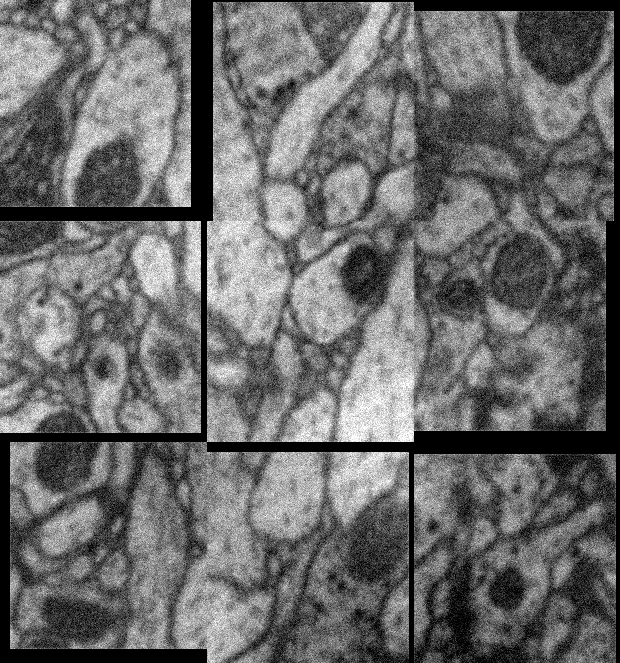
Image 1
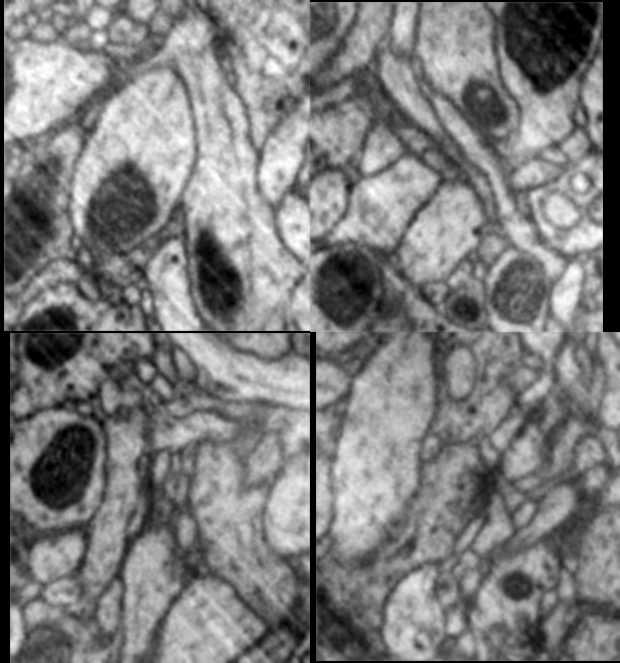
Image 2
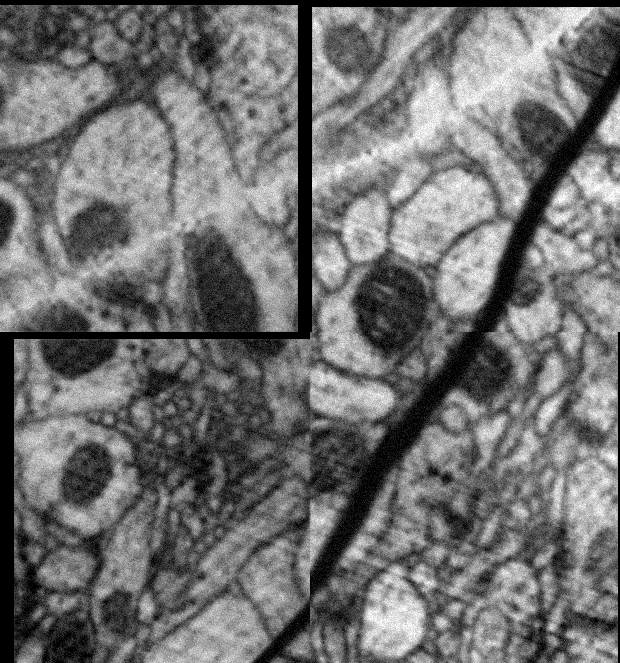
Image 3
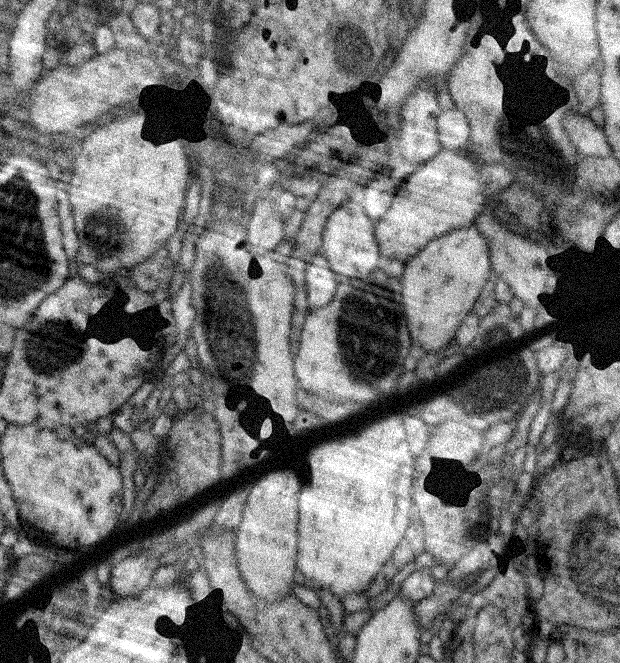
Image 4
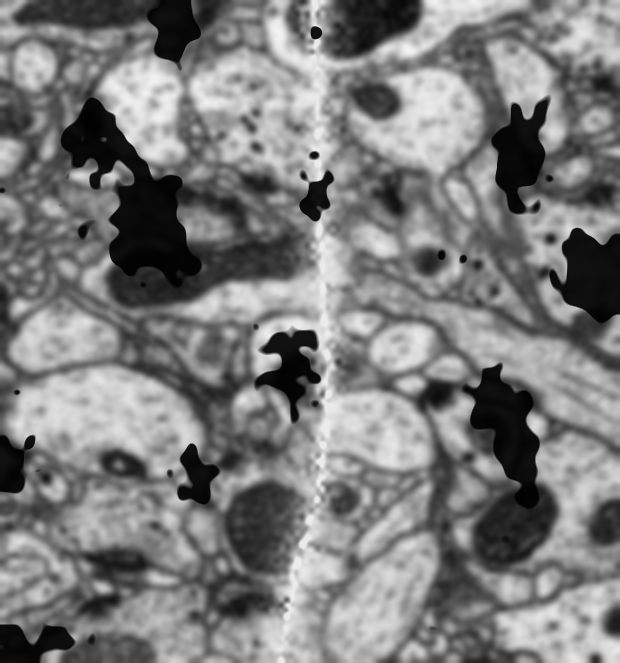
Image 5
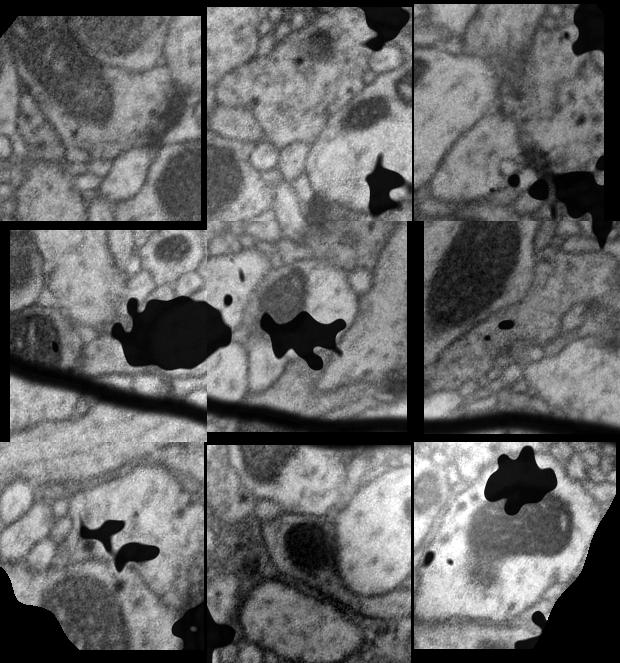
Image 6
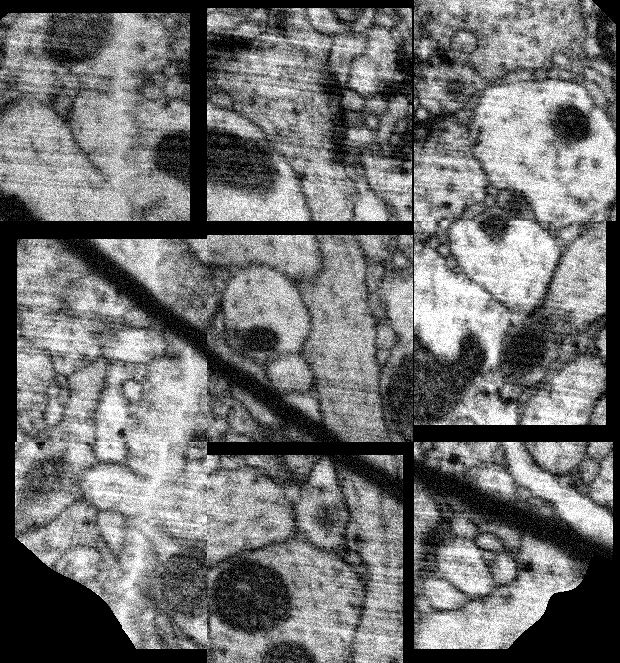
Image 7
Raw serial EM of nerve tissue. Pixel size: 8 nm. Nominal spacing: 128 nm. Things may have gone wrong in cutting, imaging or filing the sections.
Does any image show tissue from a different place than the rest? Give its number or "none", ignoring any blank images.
none

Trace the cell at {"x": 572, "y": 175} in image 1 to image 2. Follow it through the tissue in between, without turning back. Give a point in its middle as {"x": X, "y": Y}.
{"x": 535, "y": 172}

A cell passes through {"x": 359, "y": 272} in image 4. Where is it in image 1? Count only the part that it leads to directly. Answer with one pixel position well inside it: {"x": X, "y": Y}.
{"x": 347, "y": 191}

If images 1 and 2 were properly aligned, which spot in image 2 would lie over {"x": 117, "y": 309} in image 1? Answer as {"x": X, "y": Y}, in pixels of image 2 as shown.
{"x": 127, "y": 318}

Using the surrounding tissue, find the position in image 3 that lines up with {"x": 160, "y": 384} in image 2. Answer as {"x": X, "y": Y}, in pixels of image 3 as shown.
{"x": 189, "y": 395}

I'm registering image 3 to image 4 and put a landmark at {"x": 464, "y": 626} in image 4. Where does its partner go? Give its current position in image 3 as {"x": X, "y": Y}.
{"x": 466, "y": 627}

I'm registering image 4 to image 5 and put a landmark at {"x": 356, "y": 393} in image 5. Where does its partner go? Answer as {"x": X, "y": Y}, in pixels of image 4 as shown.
{"x": 397, "y": 313}

